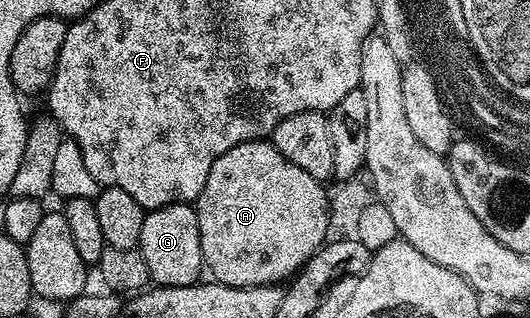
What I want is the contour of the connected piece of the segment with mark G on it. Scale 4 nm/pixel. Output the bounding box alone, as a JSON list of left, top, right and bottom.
[137,202,205,287]

